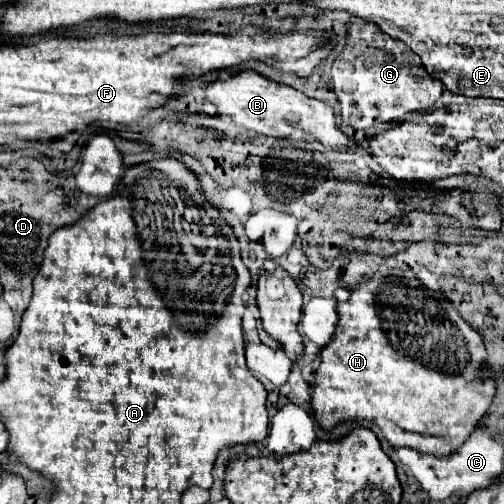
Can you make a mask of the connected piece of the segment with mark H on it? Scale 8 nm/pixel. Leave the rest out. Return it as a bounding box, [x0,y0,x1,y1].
[312,275,494,451]

